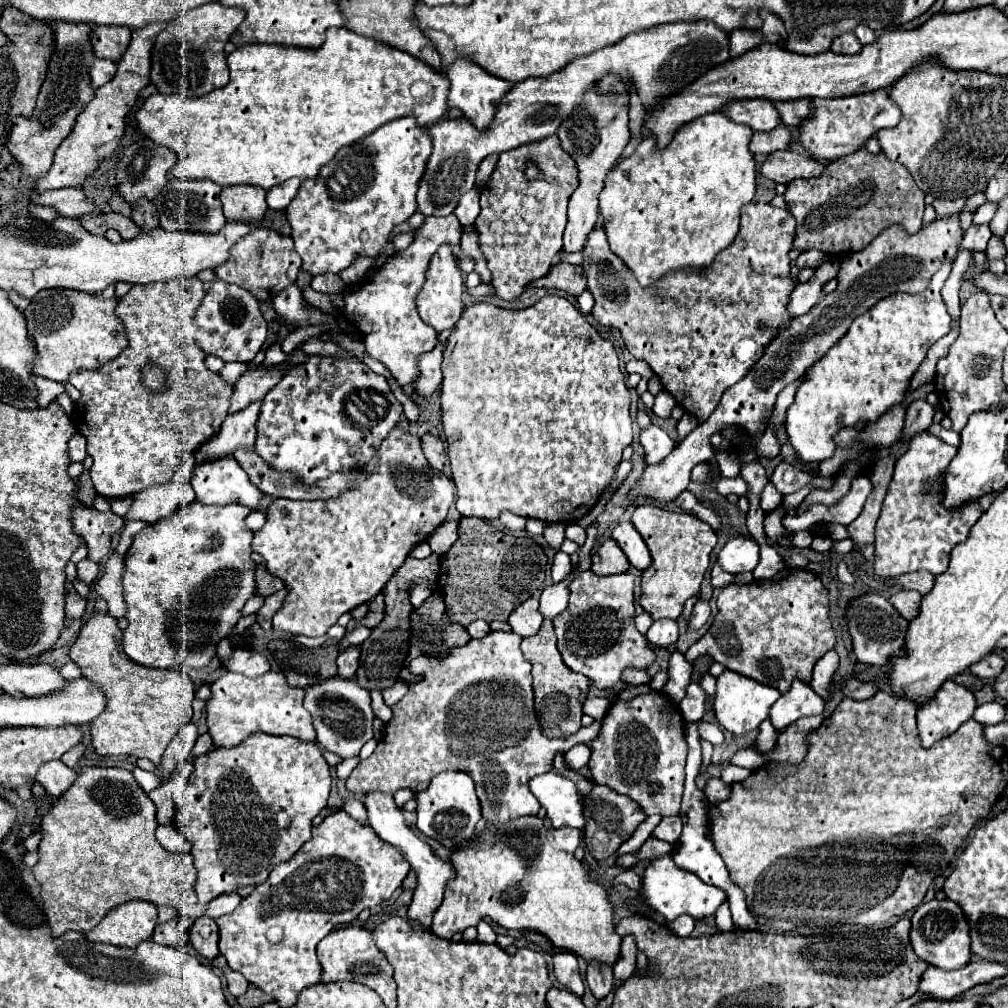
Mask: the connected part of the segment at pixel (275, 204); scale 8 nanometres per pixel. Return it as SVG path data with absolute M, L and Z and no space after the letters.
M288 179L280 185L276 185L274 189L268 191L266 195L266 203L270 209L276 209L276 211L282 211L290 205L290 201L298 195L298 189L300 189L300 179Z

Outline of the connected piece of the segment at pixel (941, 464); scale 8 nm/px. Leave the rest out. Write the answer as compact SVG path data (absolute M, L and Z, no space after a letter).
M920 433L912 439L910 449L896 461L894 477L888 487L888 495L882 503L882 513L876 523L876 577L894 577L912 571L928 571L940 575L948 567L948 555L952 547L964 543L970 527L984 513L980 499L964 503L956 509L944 507L944 471L952 457L956 457L956 447Z

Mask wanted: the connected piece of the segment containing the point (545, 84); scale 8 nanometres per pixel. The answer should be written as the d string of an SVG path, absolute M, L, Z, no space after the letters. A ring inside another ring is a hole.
M666 23L652 29L626 35L616 45L598 49L582 59L574 59L556 75L532 77L524 83L516 83L502 99L492 127L478 131L472 123L462 119L442 119L426 129L432 139L432 155L428 157L426 171L418 185L418 211L422 215L450 215L460 197L474 187L474 175L478 163L492 155L516 149L530 141L540 141L554 135L560 123L572 115L572 111L584 99L586 89L594 89L604 75L616 75L628 89L636 87L644 113L652 113L662 101L674 97L684 87L702 77L708 69L728 61L728 35L714 23ZM656 77L656 81L652 81Z

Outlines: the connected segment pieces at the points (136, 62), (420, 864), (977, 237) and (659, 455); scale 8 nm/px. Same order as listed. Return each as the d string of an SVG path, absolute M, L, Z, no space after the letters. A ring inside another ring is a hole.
M156 21L156 23L148 23L148 25L132 31L130 45L126 49L126 55L116 65L118 71L116 71L114 79L96 89L94 99L78 115L72 133L64 139L64 143L56 151L56 157L54 157L54 163L52 163L48 175L36 181L36 187L34 187L36 191L76 187L88 173L98 169L102 159L108 159L110 153L118 147L118 143L124 135L124 117L136 105L138 93L146 85L150 85L150 51L154 47L156 35L160 31L164 31L164 27L168 27L168 23L170 21Z
M368 793L364 805L366 805L368 817L370 817L372 829L374 829L384 841L388 841L388 843L394 845L396 849L400 849L402 855L408 859L412 871L416 871L416 881L418 881L418 885L416 885L416 889L414 889L414 897L412 897L412 903L410 903L410 907L408 907L406 917L408 917L410 921L420 921L424 927L430 929L432 915L434 915L434 911L438 909L438 905L442 903L446 885L456 879L456 871L454 871L452 863L438 859L438 857L434 855L432 847L414 835L414 831L404 823L402 811L394 805L392 795L386 795L386 793Z
M970 225L970 229L966 229L962 243L962 249L970 249L970 251L984 251L988 239L992 237L990 227L984 225Z
M652 425L640 433L640 443L646 453L644 459L650 465L662 463L674 451L674 445L676 445L674 439L670 439L670 435L656 425Z

